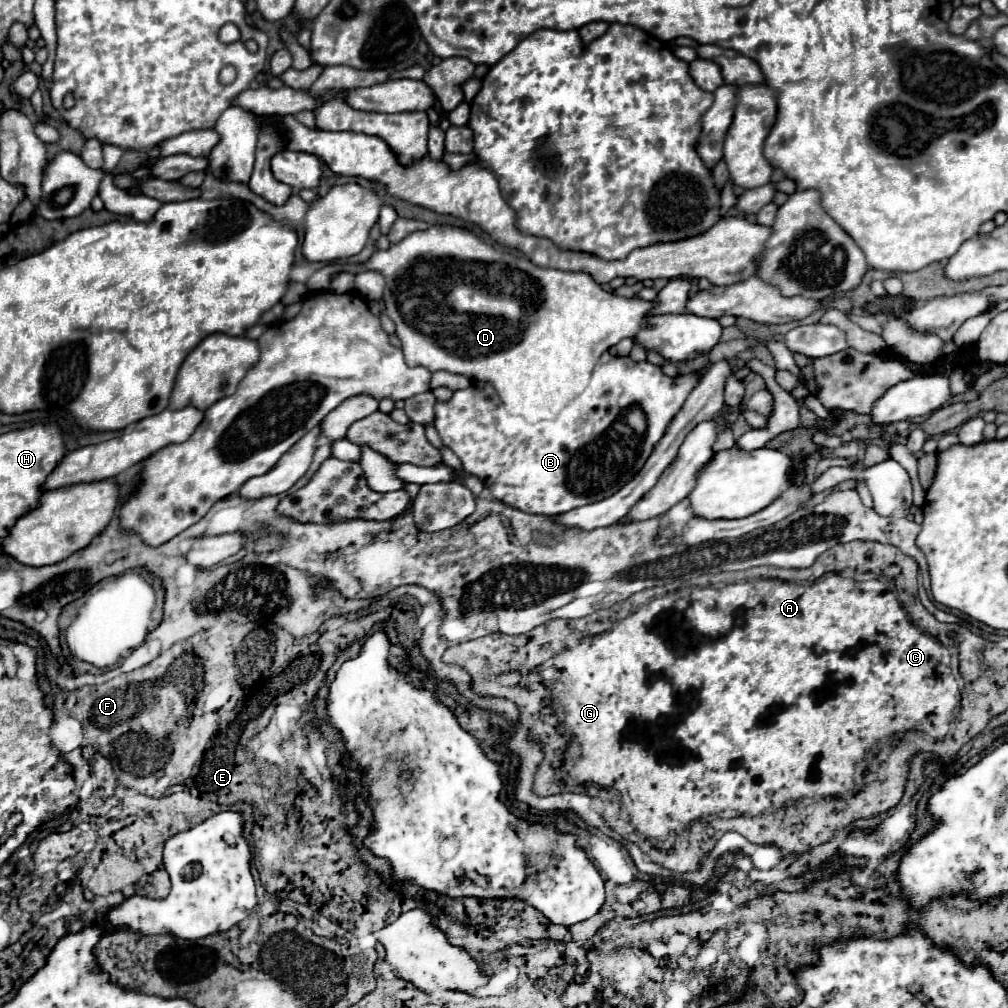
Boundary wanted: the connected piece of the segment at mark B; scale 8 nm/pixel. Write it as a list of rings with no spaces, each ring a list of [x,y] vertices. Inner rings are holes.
[[[603,352],[587,388],[577,394],[555,420],[539,420],[531,424],[523,416],[511,416],[503,408],[495,388],[489,382],[475,382],[465,390],[453,392],[447,402],[437,400],[435,428],[443,444],[459,456],[463,470],[471,476],[477,476],[497,500],[527,514],[557,516],[573,508],[599,502],[623,488],[623,484],[627,484],[627,480],[631,480],[639,468],[643,468],[651,448],[667,430],[671,416],[679,412],[683,400],[697,382],[697,376],[679,376],[673,380],[665,376],[659,366],[649,362],[633,362],[629,356],[611,356],[609,352]],[[633,408],[639,408],[645,418],[643,432],[627,426],[627,414]]]

